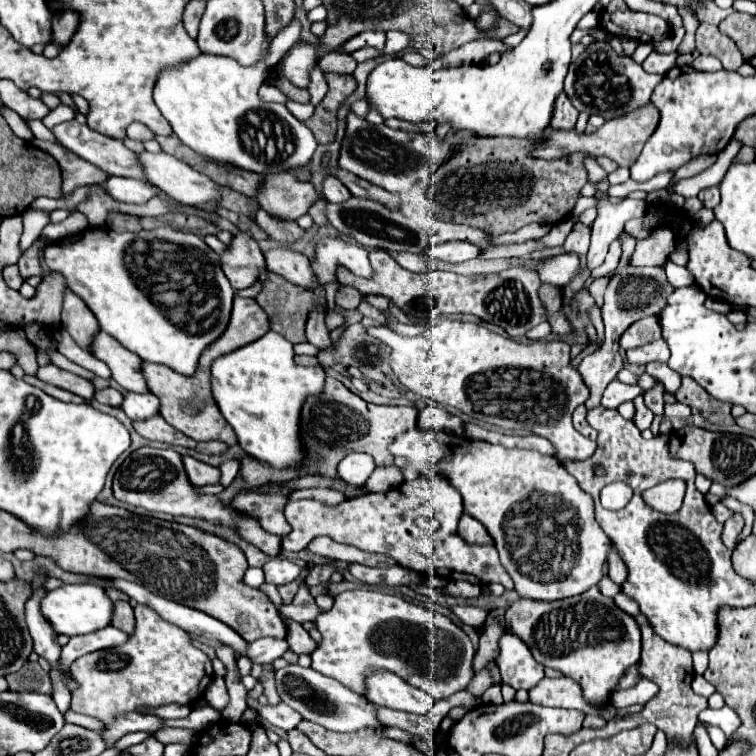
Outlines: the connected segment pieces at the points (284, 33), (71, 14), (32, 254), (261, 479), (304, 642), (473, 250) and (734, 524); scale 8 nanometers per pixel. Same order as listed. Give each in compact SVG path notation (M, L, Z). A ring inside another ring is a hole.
M292 18L292 22L288 26L284 26L278 32L278 36L274 36L272 48L282 48L282 54L284 54L290 46L294 46L300 40L300 32L302 32L302 24L296 18Z
M64 10L52 20L52 42L66 46L72 40L72 34L78 30L80 16L74 10Z
M39 237L19 258L17 265L24 281L31 276L37 276L43 273L40 262L40 257L42 259L40 251L46 247L46 241L51 242L43 237Z
M244 456L240 462L242 462L240 468L242 468L242 476L246 480L246 488L256 488L266 482L286 482L286 480L300 476L296 470L276 470L250 456Z
M282 618L284 624L288 626L288 644L290 644L290 650L294 654L304 654L304 652L314 652L316 650L316 642L308 636L308 632L302 628L302 624L298 622L288 622L288 618Z
M444 242L436 244L426 250L426 254L434 260L446 260L446 262L466 262L470 258L476 258L482 254L478 246L472 246L470 242Z
M734 514L732 518L726 520L722 540L724 540L724 544L728 546L728 550L736 550L736 546L738 546L738 536L740 536L742 528L744 528L744 520L742 520L740 514Z

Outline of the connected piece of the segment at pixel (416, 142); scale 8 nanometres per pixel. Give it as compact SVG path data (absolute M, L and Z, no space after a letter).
M348 114L348 128L340 150L340 168L348 170L394 194L404 194L416 182L430 178L436 166L452 154L452 146L438 140L436 134L408 134L392 130L386 124L374 126L356 114Z

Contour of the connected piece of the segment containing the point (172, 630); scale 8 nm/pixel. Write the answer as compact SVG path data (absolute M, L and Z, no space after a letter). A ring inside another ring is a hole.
M138 604L134 608L136 612L136 632L130 636L130 640L122 646L116 648L108 648L108 650L100 650L100 652L92 652L86 654L82 658L78 658L76 662L72 662L70 666L70 674L72 678L76 678L76 690L72 690L72 710L86 714L86 716L94 716L100 722L112 722L112 718L116 718L116 714L126 714L132 710L140 710L140 708L160 708L166 704L192 704L198 698L204 696L208 684L214 678L214 670L212 670L212 662L210 658L192 644L192 638L188 632L180 630L174 624L168 624L166 620L162 620L152 608Z

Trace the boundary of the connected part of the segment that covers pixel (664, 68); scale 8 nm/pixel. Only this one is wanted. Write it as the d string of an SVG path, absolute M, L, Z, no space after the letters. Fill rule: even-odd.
M676 52L674 54L650 54L642 63L648 73L666 74L672 66L676 66Z

